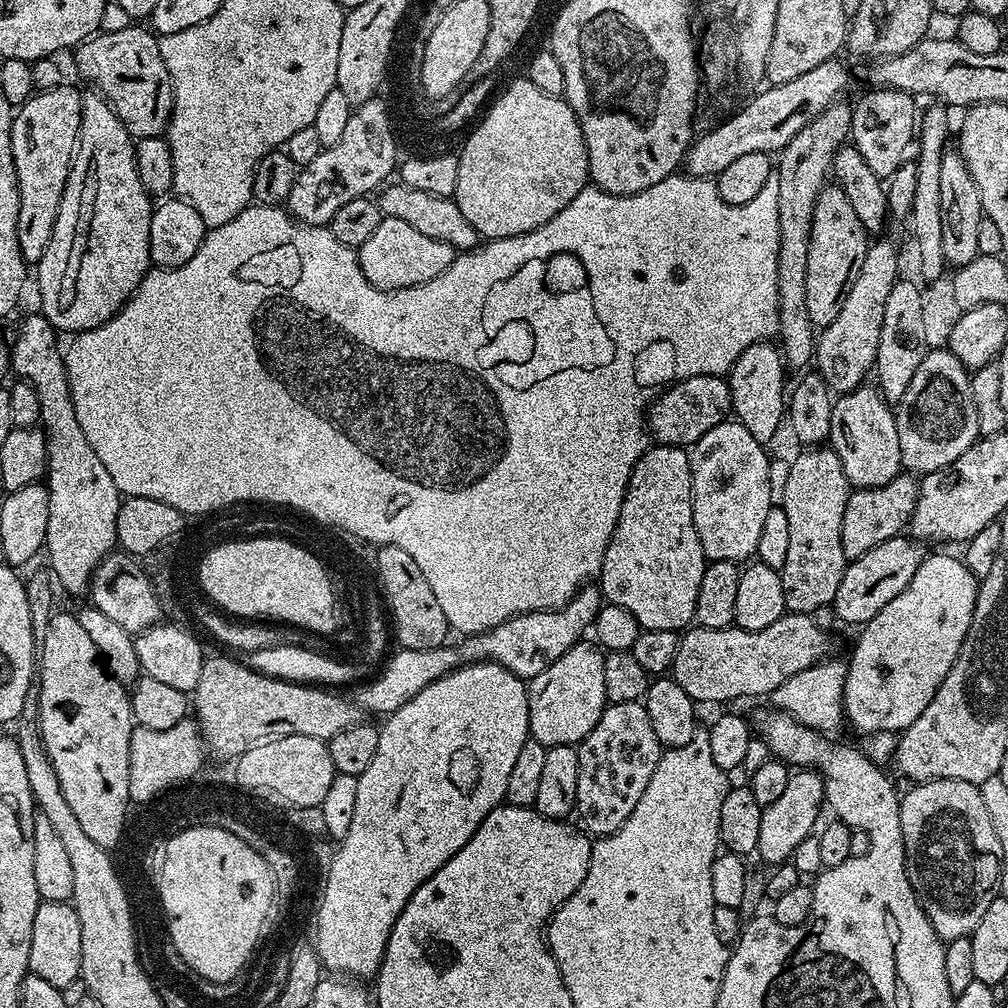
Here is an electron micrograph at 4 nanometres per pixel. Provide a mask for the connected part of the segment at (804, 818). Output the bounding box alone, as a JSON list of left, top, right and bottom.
[758,770,825,866]

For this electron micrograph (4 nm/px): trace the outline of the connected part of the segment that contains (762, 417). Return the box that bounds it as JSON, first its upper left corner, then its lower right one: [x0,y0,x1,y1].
[727,342,786,445]

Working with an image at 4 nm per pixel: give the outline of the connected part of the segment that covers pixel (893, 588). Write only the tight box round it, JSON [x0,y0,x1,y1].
[831,534,925,624]

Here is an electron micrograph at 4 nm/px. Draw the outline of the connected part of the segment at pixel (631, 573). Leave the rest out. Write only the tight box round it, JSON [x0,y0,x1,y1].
[598,444,706,633]

